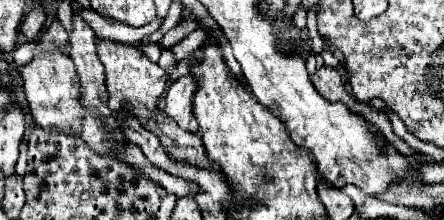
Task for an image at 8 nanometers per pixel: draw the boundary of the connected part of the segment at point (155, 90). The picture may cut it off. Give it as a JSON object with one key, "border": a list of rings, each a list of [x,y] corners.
{"border":[[[97,36],[97,50],[99,50],[99,60],[105,66],[105,86],[107,86],[109,100],[111,100],[109,104],[127,102],[129,108],[133,112],[137,112],[137,118],[143,124],[143,128],[149,128],[161,140],[161,146],[167,148],[167,152],[169,152],[169,156],[173,156],[173,160],[189,160],[189,164],[197,164],[197,168],[199,166],[217,168],[211,160],[207,160],[199,136],[181,130],[177,124],[173,124],[173,120],[169,120],[165,116],[163,110],[157,108],[157,100],[163,94],[165,84],[167,84],[167,72],[161,66],[153,64],[143,54],[139,44],[121,44],[121,42],[103,40]]]}

